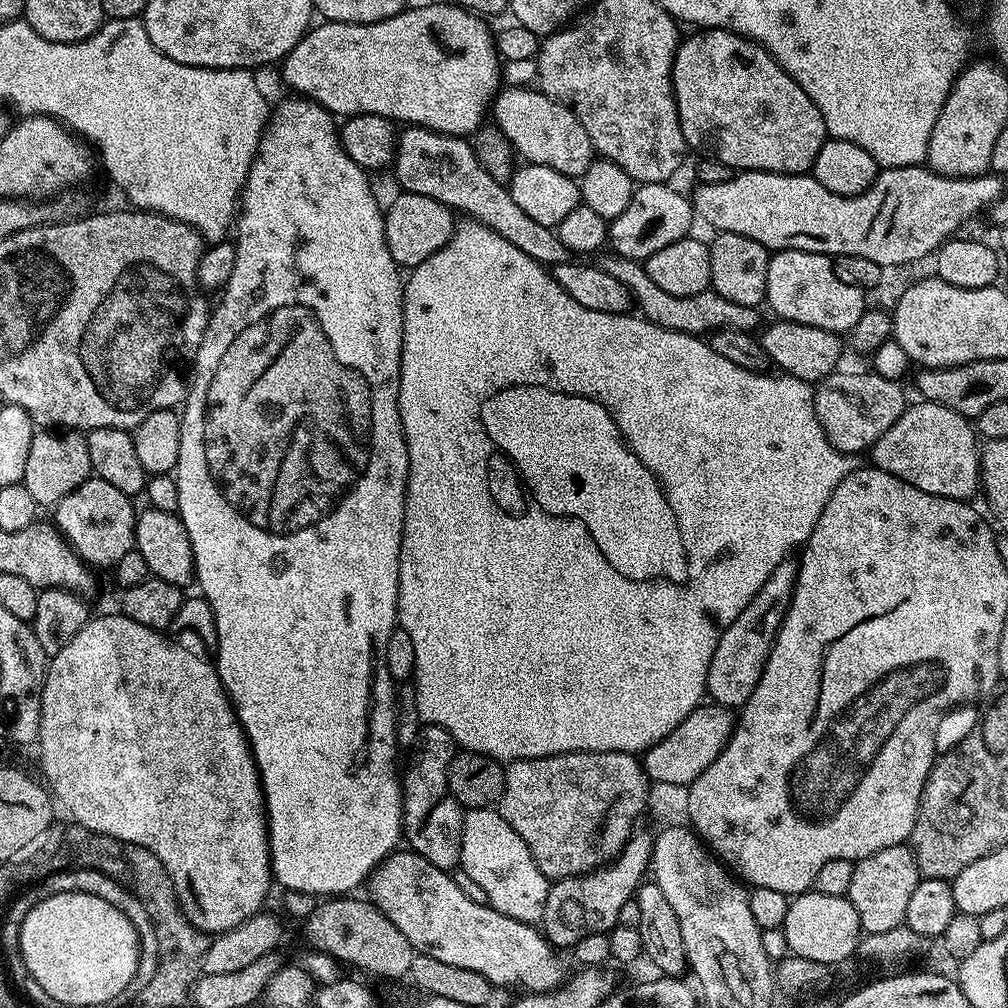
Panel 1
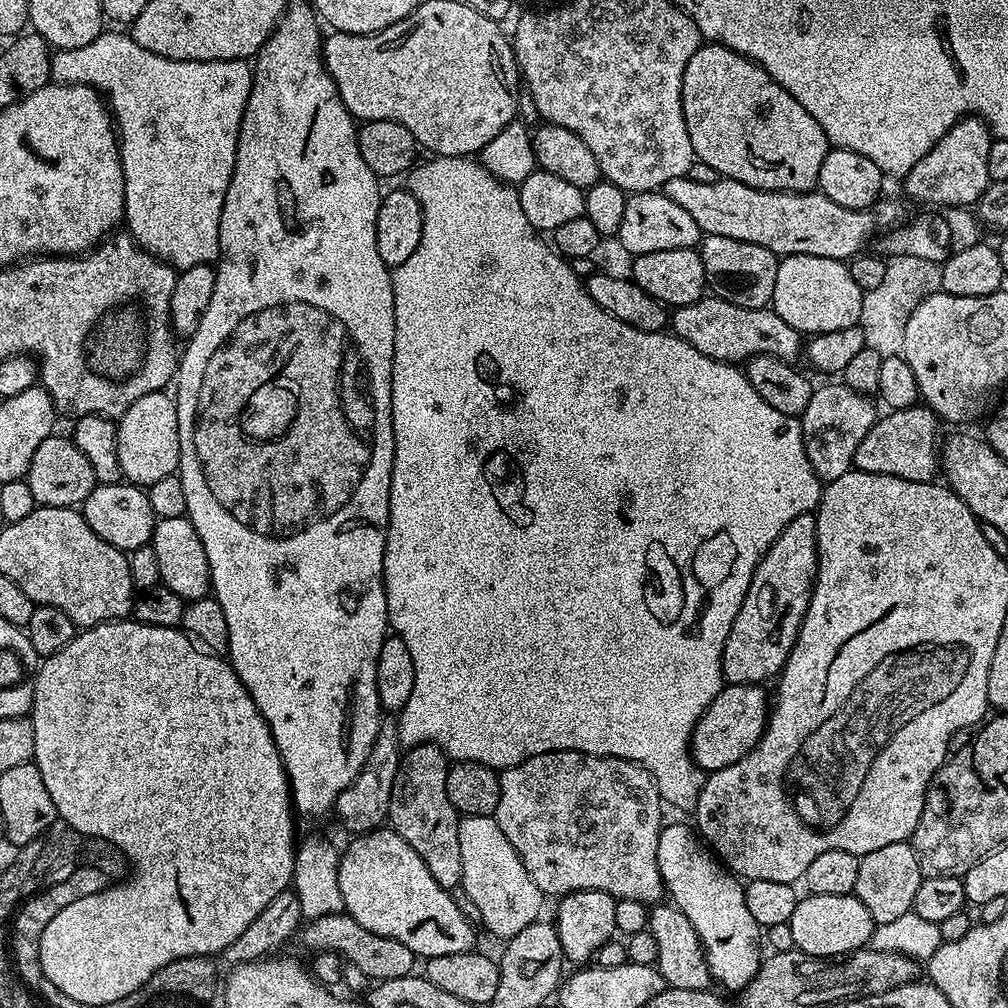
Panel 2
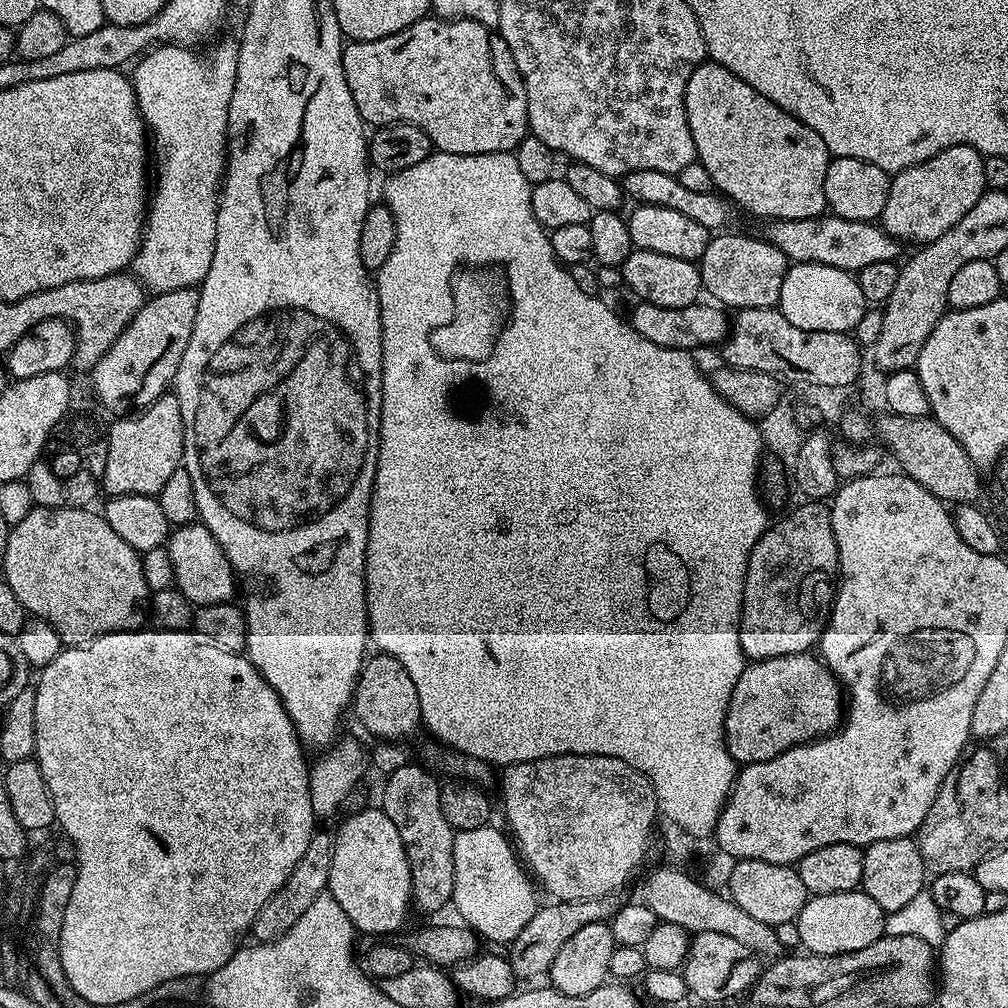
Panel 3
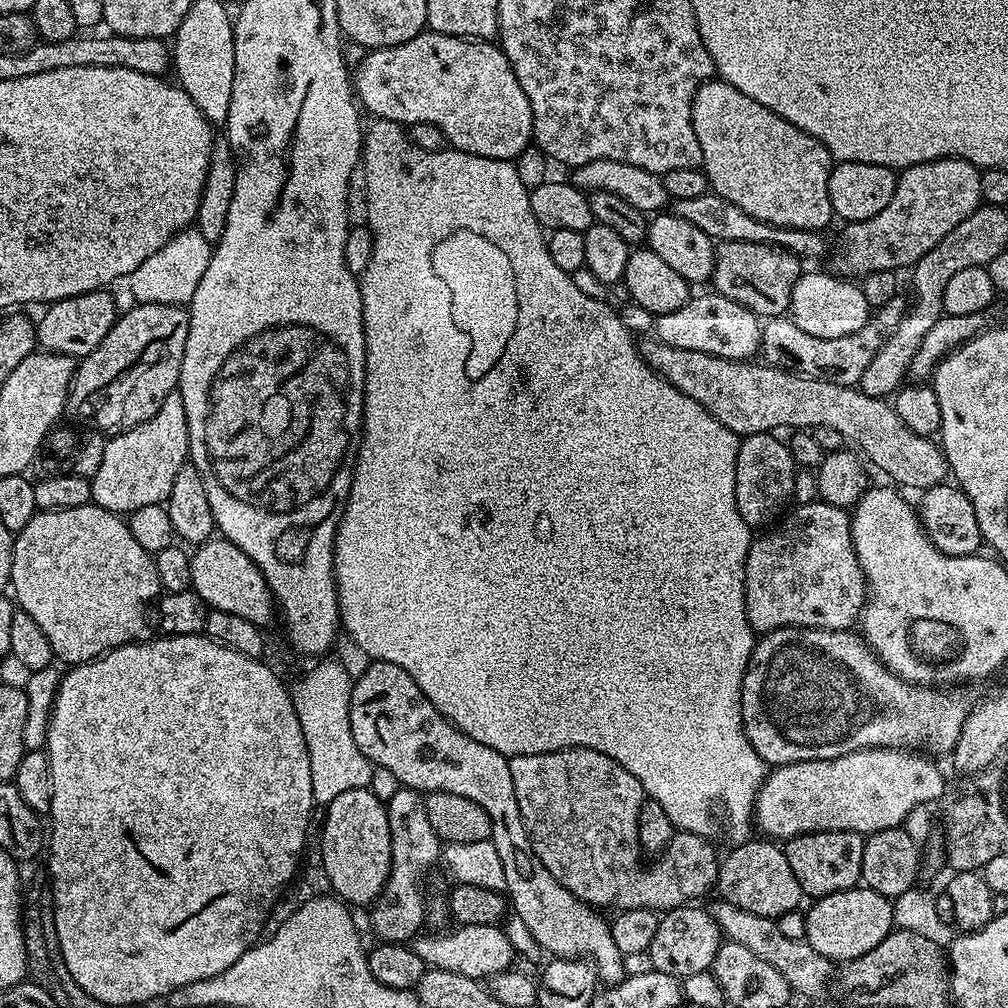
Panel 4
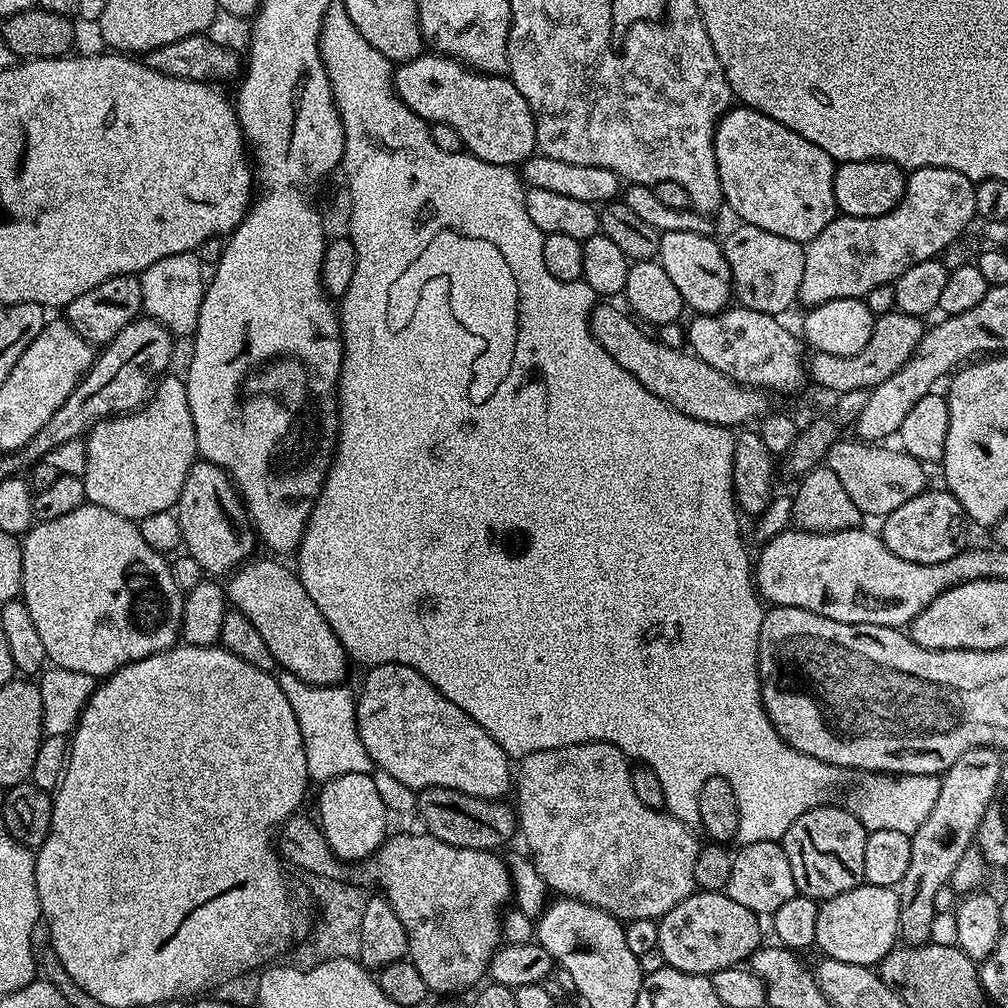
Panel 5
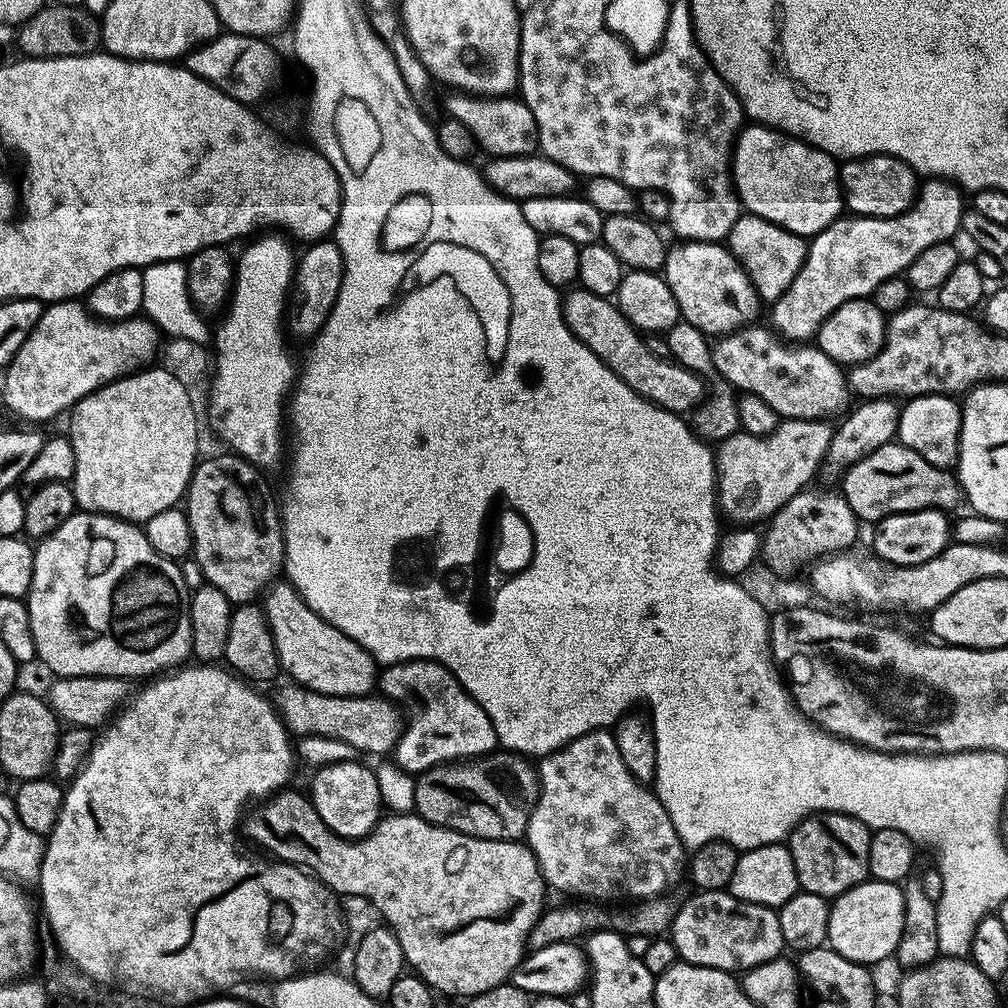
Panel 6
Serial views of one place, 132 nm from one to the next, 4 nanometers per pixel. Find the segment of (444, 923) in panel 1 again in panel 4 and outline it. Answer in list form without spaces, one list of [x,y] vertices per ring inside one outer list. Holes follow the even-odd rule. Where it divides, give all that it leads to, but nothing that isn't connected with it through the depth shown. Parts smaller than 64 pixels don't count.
[[[371,787],[347,790],[326,805],[328,817],[320,836],[320,860],[326,884],[349,906],[375,904],[392,869],[388,810]]]

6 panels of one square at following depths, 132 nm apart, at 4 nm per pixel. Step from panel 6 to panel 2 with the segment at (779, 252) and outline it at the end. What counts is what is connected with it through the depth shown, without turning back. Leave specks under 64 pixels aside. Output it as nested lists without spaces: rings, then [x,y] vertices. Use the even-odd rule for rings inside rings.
[[[705,235],[698,245],[704,267],[705,285],[715,295],[734,306],[767,308],[774,294],[774,281],[778,279],[780,260],[766,246],[754,242],[738,242],[738,238]]]

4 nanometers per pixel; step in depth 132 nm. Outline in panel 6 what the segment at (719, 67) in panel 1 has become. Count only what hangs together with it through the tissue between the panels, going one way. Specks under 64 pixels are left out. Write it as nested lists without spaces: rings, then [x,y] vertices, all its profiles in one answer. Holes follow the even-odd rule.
[[[755,122],[741,127],[736,137],[732,150],[732,183],[741,205],[751,215],[781,224],[805,238],[826,230],[826,226],[841,219],[846,208],[844,193],[840,190],[840,169],[833,156]]]

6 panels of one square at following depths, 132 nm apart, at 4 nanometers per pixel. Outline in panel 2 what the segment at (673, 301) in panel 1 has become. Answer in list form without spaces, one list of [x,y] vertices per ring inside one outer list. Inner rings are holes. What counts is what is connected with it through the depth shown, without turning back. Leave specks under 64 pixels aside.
[[[715,294],[705,295],[692,304],[687,304],[681,308],[672,308],[670,312],[670,331],[673,336],[690,342],[690,346],[694,346],[694,350],[698,350],[715,360],[721,360],[724,364],[739,365],[752,356],[761,356],[762,354],[770,354],[779,360],[792,362],[795,361],[795,356],[799,352],[801,355],[802,352],[801,333],[797,332],[794,326],[790,326],[790,322],[783,320],[777,312],[773,312],[771,307],[747,308],[746,306],[734,306]]]

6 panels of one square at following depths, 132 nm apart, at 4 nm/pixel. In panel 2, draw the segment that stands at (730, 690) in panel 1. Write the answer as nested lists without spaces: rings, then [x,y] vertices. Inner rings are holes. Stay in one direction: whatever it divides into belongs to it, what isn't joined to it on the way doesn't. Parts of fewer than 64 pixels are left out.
[[[807,512],[794,518],[794,522],[778,534],[754,570],[750,590],[746,590],[738,618],[732,620],[730,638],[726,638],[722,654],[722,670],[727,683],[763,685],[764,680],[779,677],[790,650],[796,645],[796,635],[812,597],[817,562],[816,518]]]

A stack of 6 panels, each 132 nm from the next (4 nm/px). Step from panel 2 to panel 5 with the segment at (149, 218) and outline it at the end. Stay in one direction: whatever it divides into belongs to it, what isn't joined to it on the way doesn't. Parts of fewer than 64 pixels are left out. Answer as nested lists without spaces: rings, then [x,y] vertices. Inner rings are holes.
[[[196,252],[170,254],[170,258],[162,258],[145,268],[139,273],[143,315],[147,319],[157,320],[173,337],[191,337],[198,326],[198,310],[202,310],[206,287],[206,272],[202,269]]]

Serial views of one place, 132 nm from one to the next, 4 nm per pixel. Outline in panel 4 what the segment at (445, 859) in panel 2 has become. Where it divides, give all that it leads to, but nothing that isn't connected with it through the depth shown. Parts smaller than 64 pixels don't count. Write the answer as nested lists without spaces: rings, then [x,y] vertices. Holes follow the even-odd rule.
[[[403,786],[395,789],[392,797],[387,797],[388,825],[390,826],[390,850],[392,851],[392,869],[388,875],[386,886],[380,892],[375,904],[371,905],[372,932],[377,941],[385,944],[408,944],[421,935],[424,924],[424,879],[432,872],[435,864],[442,860],[442,841],[434,834],[434,826],[430,826],[430,818],[426,818],[424,796],[413,788]]]

